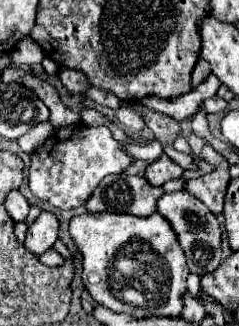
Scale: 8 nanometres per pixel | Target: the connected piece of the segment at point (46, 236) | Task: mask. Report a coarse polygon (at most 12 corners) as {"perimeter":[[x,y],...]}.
{"perimeter":[[42,211],[28,227],[24,247],[42,255],[58,239],[58,219]]}

